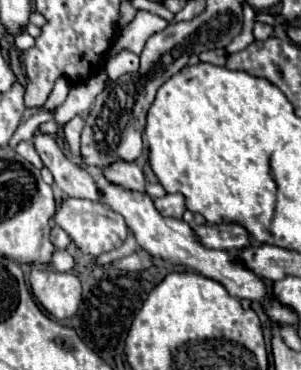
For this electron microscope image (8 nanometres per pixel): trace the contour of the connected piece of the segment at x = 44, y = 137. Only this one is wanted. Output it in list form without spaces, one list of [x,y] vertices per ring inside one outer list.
[[[36,134],[32,138],[36,152],[40,154],[44,166],[52,172],[56,186],[68,196],[82,196],[86,200],[100,200],[94,188],[94,178],[74,160],[70,160],[56,140],[48,134]]]

